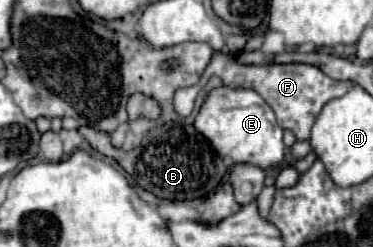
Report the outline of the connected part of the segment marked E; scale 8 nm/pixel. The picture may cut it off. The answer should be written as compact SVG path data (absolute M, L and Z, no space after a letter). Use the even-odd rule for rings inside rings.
M217 88L209 92L201 112L195 118L195 128L213 144L219 156L233 158L235 164L253 164L263 170L275 170L285 158L283 130L277 126L269 104L249 88Z

